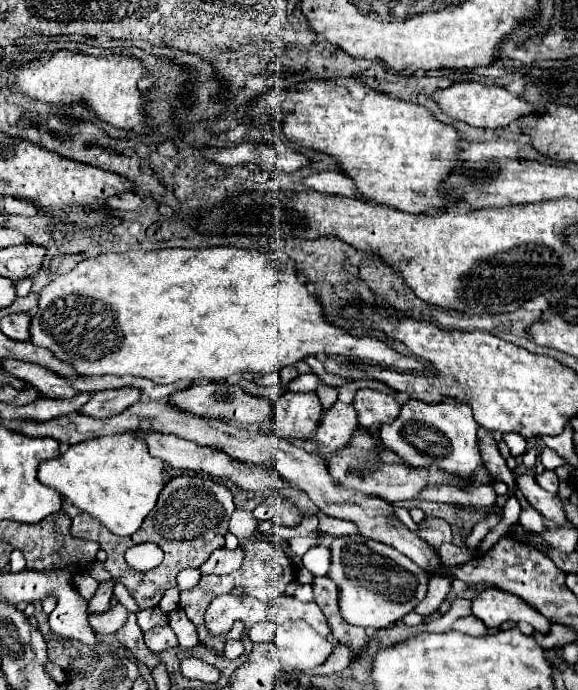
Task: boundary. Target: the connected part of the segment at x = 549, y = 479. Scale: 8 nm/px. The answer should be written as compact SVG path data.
M545 471L541 475L535 475L535 481L539 487L547 489L549 493L557 493L557 485L559 485L559 479L555 475L555 471Z

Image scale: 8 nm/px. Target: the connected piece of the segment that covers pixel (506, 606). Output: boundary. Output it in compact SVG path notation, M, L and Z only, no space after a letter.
M487 587L475 597L473 615L479 617L489 629L495 629L507 621L513 621L513 623L527 621L535 627L535 631L543 635L549 633L551 629L551 623L539 611L535 611L531 605L527 605L517 595L505 593L497 587Z

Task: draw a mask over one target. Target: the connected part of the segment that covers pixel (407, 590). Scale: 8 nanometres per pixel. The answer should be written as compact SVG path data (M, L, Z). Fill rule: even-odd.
M335 537L329 549L331 565L327 577L331 577L339 589L339 611L347 623L365 629L391 627L423 601L429 573L397 549L367 537Z

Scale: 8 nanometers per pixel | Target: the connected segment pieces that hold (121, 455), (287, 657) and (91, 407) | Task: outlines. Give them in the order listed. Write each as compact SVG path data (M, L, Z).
M135 435L97 437L71 445L63 455L39 465L39 481L57 489L81 511L99 519L115 535L133 535L155 507L165 485L165 463L151 457L147 443Z
M305 621L277 625L275 645L279 649L281 667L291 667L297 673L305 673L321 665L333 651L331 643L315 633Z
M121 387L121 389L97 391L77 413L79 415L107 419L111 415L121 413L129 405L137 403L141 399L141 395L143 395L141 389L135 389L135 387Z

